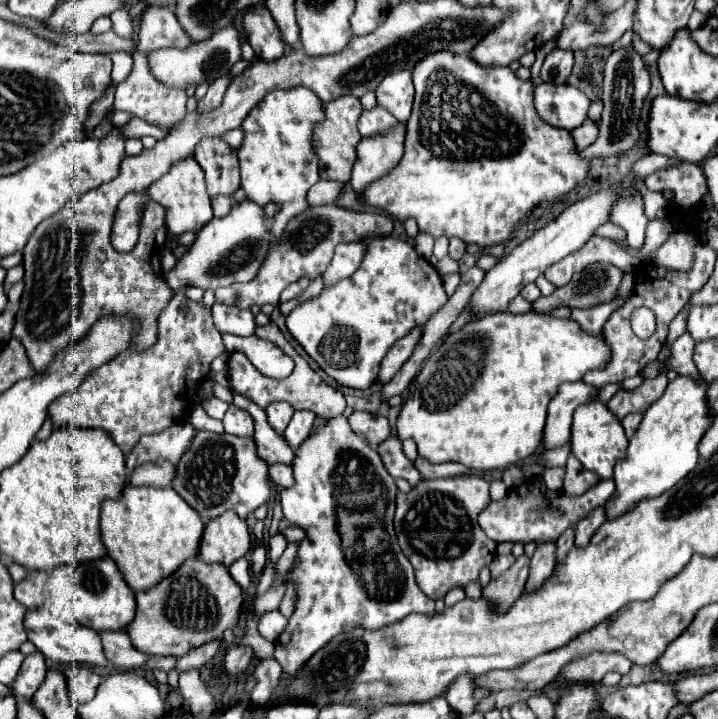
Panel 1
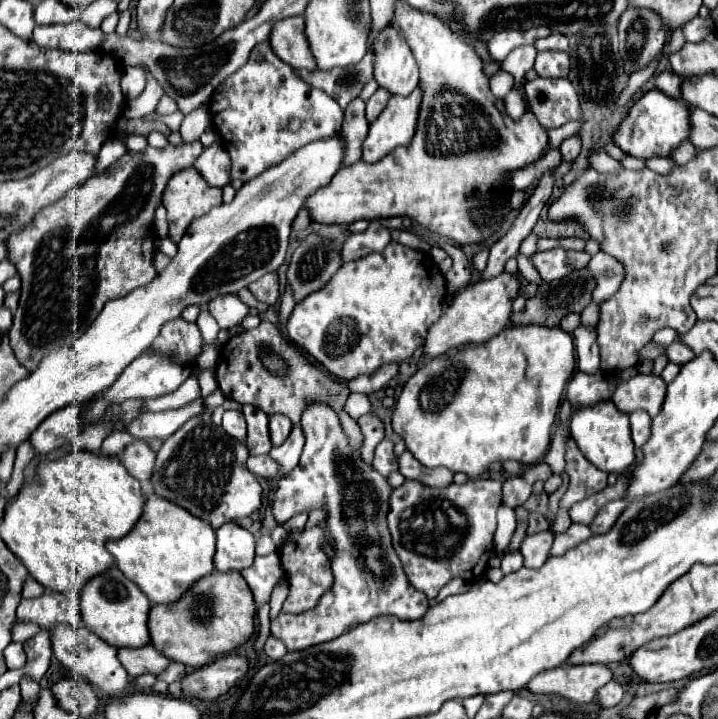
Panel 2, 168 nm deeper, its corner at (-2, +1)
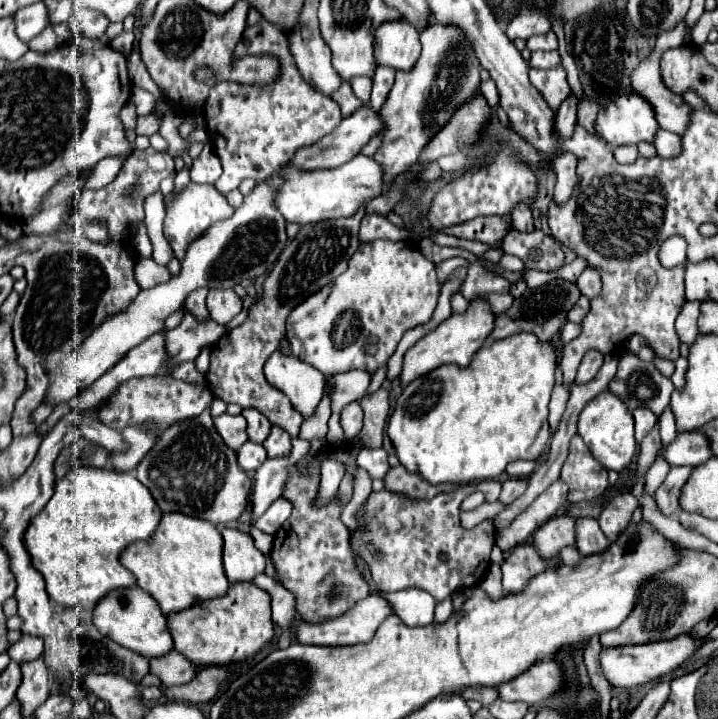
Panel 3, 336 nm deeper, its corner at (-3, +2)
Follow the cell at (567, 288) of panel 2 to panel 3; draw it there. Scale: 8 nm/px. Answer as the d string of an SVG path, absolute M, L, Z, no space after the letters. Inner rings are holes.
M553 278L551 282L533 290L527 288L525 294L517 298L507 312L495 316L495 326L493 326L493 332L489 334L489 340L501 340L519 332L533 332L539 340L553 340L557 338L563 326L563 314L571 310L571 306L579 300L579 296L581 292L577 284L561 280L561 278Z

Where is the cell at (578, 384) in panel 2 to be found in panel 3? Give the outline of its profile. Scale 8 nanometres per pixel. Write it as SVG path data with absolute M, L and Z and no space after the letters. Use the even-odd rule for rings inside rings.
M589 350L589 352L583 356L583 362L581 362L581 366L579 366L579 372L577 372L575 382L577 382L577 384L589 382L589 380L597 374L597 370L601 368L601 364L603 364L603 354L601 354L599 350Z

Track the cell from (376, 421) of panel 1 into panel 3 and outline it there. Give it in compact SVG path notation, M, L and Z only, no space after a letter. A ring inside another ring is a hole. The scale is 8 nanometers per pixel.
M351 402L341 410L341 428L345 432L345 438L351 440L353 436L359 434L363 426L363 410L359 406L359 402Z

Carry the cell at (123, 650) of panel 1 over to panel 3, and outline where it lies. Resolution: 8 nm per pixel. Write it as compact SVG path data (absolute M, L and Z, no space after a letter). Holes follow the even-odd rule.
M171 650L169 654L151 660L151 672L161 678L163 686L179 686L191 682L197 674L197 666L177 650Z

